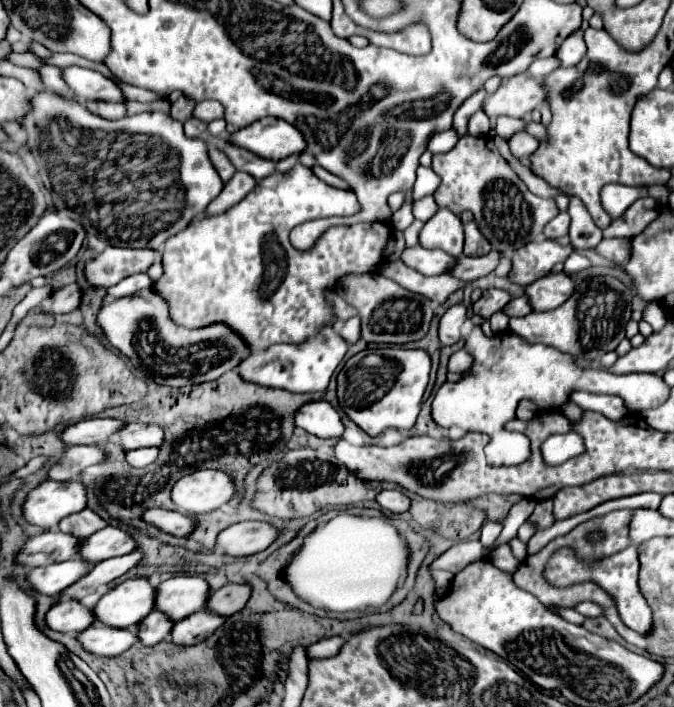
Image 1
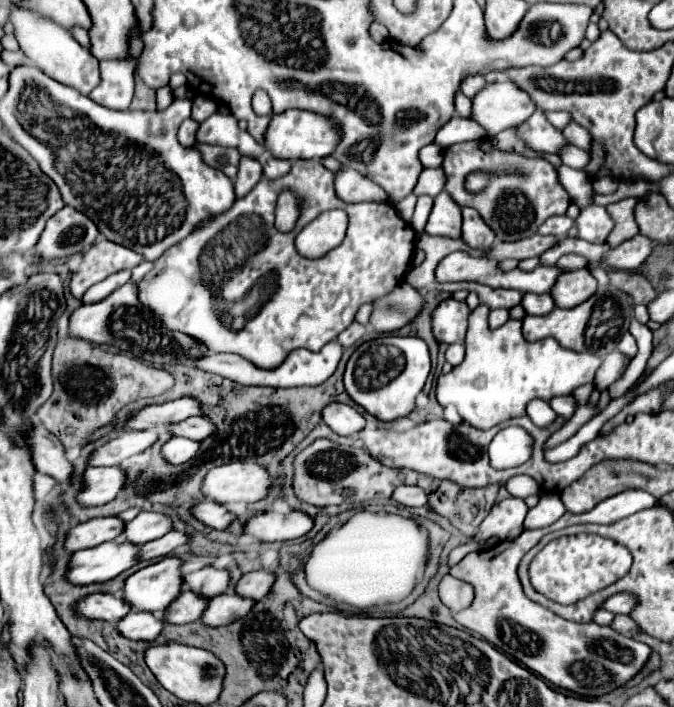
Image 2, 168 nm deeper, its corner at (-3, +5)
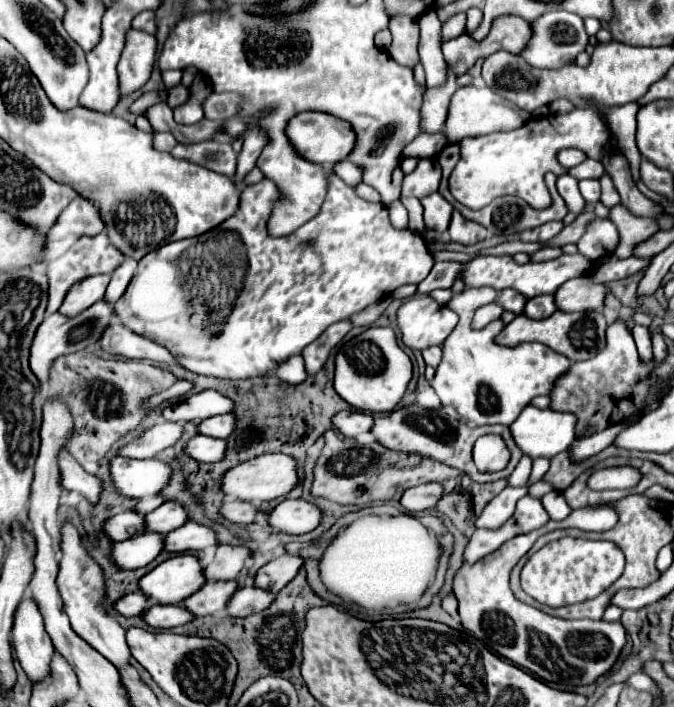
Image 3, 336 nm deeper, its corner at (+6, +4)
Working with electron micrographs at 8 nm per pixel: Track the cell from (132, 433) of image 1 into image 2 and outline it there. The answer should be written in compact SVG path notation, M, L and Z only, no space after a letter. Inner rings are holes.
M186 418L182 422L176 422L170 426L172 436L182 436L182 438L190 438L190 440L202 440L206 436L210 436L214 432L214 426L206 420L206 418Z

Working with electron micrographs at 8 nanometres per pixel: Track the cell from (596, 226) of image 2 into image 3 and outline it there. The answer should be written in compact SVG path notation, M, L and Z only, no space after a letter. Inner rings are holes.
M595 219L589 227L587 233L581 237L577 243L579 253L585 257L599 261L607 255L611 255L619 245L619 231L609 219Z

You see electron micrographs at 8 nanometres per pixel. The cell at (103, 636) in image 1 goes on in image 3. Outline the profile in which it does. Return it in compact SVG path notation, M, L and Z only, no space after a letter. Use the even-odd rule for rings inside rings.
M153 603L143 613L143 619L147 621L147 625L151 625L155 629L171 629L171 627L179 627L179 625L185 625L185 623L193 621L195 615L191 611L187 611L181 603L179 605Z

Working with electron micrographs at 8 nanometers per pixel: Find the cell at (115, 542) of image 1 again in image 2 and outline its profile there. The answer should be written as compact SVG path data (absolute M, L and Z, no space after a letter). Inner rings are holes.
M140 512L132 522L128 522L122 530L122 540L130 544L146 544L170 532L172 520L164 514L156 512Z

